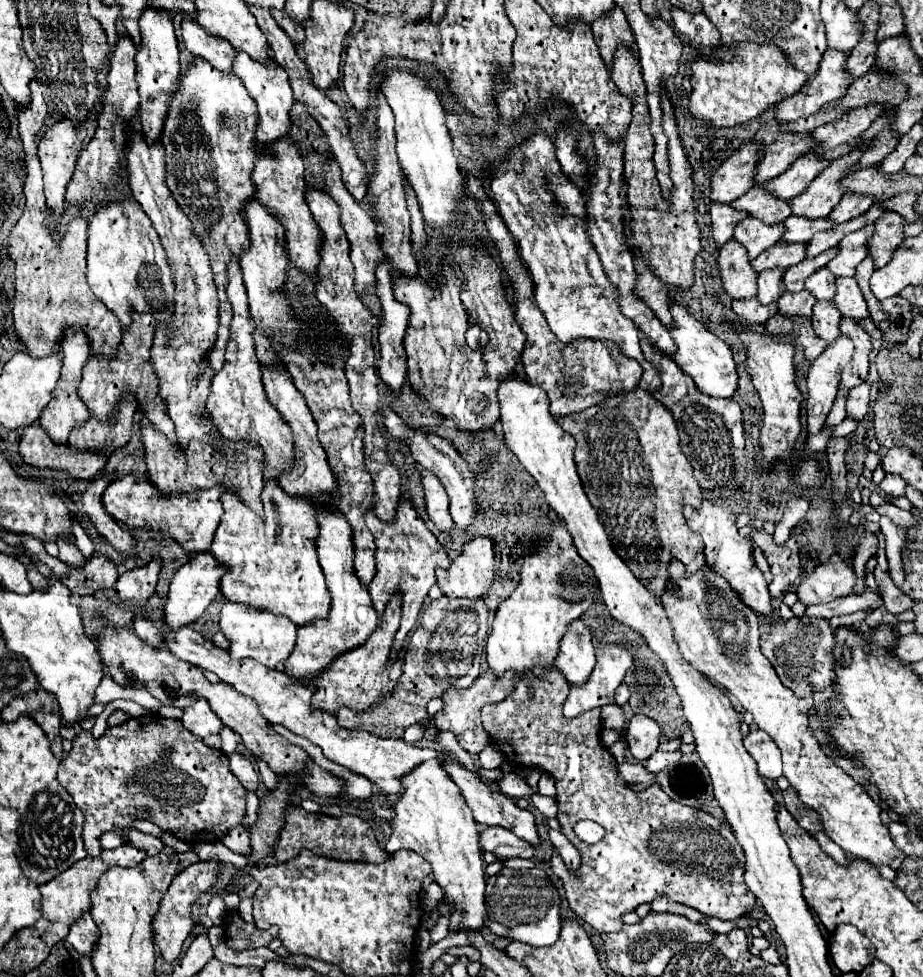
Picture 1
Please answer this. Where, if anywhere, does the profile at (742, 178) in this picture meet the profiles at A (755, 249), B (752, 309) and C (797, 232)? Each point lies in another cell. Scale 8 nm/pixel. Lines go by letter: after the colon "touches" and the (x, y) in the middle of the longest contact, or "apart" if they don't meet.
A: apart
B: apart
C: apart

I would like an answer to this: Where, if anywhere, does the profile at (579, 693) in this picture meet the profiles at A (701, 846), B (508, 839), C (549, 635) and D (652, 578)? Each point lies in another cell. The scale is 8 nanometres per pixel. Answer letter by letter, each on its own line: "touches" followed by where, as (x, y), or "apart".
A: touches (576, 716)
B: apart
C: apart
D: apart

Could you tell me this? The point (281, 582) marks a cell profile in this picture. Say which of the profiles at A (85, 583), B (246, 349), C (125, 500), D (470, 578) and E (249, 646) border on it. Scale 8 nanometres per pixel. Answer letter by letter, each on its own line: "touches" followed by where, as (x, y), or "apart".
A: apart
B: touches (272, 480)
C: touches (219, 521)
D: apart
E: touches (264, 610)

